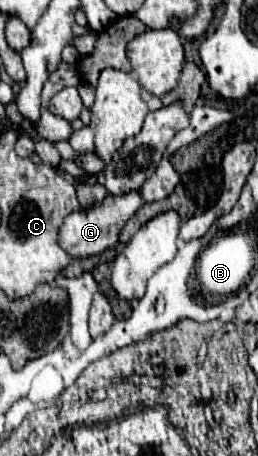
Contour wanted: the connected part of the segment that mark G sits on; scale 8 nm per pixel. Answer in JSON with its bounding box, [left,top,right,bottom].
[59,192,143,258]

